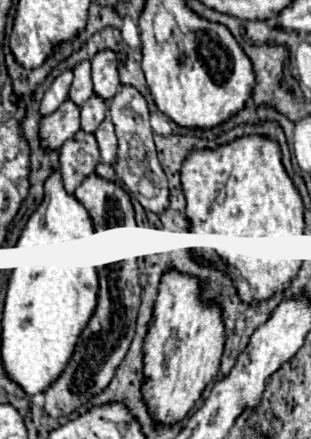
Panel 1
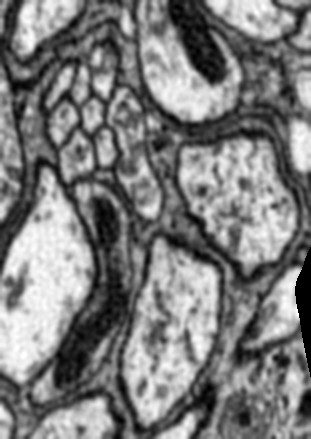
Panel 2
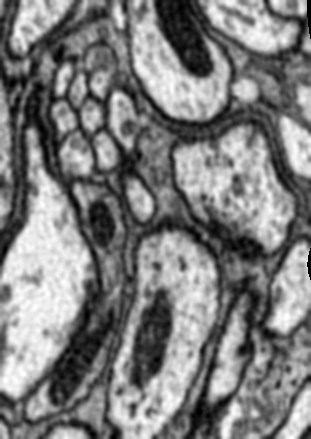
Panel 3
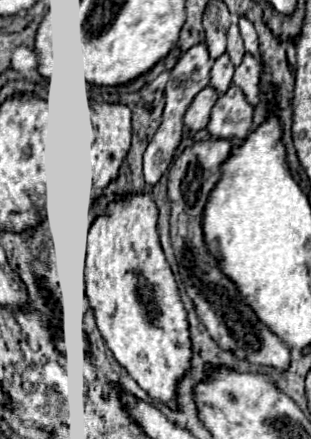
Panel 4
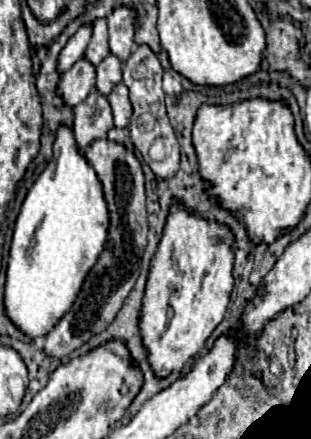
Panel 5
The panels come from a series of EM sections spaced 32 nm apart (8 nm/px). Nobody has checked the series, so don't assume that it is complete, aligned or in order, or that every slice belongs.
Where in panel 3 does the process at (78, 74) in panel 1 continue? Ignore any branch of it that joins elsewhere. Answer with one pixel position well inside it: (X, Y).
(78, 93)

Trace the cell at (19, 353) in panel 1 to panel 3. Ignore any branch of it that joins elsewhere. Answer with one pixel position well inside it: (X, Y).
(48, 274)

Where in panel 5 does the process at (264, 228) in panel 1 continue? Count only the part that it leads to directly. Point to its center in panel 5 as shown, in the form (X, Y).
(248, 155)

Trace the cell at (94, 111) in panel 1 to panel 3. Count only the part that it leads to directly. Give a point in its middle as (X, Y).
(91, 119)

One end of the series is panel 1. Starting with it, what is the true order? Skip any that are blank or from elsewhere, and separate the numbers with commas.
1, 5, 2, 4, 3

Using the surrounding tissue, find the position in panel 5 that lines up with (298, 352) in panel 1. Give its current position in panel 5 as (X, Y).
(302, 301)

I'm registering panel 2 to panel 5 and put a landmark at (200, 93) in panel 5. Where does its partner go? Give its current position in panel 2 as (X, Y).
(182, 136)

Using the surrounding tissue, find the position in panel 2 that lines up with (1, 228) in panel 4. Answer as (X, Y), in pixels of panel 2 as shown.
(273, 257)

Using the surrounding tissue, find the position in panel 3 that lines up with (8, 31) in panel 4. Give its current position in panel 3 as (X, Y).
(261, 68)

